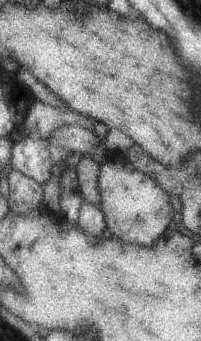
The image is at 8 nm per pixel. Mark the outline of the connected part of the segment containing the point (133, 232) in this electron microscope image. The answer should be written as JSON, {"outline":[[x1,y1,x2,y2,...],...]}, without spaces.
{"outline":[[117,158,117,163,103,160,98,167,99,207,105,218,107,233,126,243,139,246,153,244,169,227,173,218,174,210,171,208,169,194,153,178,145,176,121,158]]}

